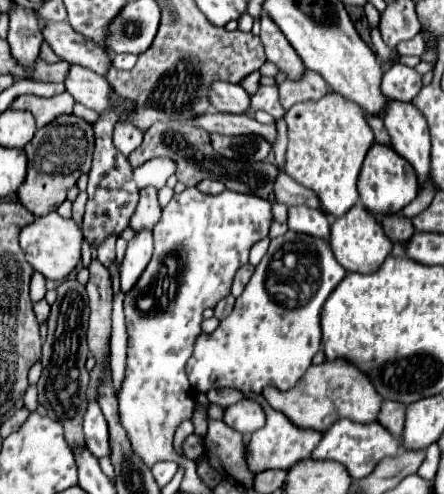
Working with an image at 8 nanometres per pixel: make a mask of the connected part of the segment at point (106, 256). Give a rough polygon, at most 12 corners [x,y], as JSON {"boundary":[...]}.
{"boundary":[[116,235],[108,237],[100,243],[96,257],[110,267],[114,255]]}

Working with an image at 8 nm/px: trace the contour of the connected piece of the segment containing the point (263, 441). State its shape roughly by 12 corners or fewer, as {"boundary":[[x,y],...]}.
{"boundary":[[246,393],[266,413],[250,435],[252,473],[310,459],[320,433],[298,429],[262,395]]}

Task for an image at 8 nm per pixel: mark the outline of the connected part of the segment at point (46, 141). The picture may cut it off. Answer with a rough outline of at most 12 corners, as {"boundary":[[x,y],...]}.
{"boundary":[[76,115],[36,131],[16,191],[34,215],[56,211],[88,173],[94,133]]}

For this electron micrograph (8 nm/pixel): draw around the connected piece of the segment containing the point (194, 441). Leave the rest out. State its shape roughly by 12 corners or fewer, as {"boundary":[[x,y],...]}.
{"boundary":[[194,433],[182,443],[182,455],[196,461],[202,455],[202,439]]}

